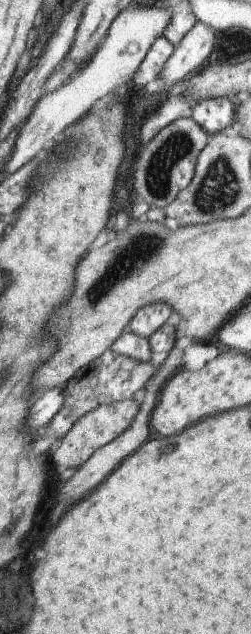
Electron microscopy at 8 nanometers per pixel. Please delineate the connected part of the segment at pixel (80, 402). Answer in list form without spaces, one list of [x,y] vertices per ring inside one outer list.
[[[109,349],[105,350],[103,354],[91,361],[80,374],[71,377],[63,386],[65,388],[65,400],[61,402],[59,410],[51,418],[47,434],[55,434],[59,442],[69,432],[74,422],[78,421],[83,414],[118,400],[131,399],[133,394],[144,388],[152,378],[154,361],[152,358],[147,362],[139,362],[135,358],[119,356],[119,354],[115,354]]]

